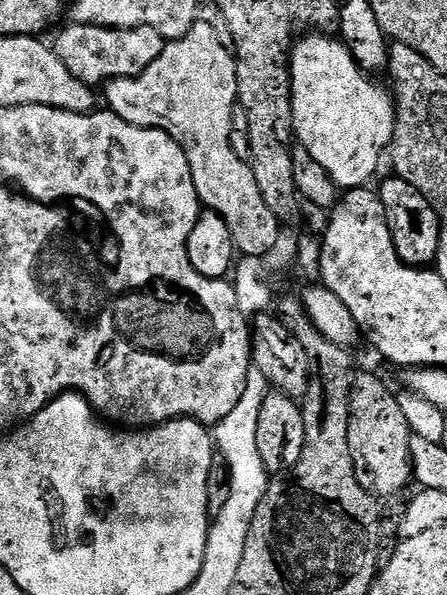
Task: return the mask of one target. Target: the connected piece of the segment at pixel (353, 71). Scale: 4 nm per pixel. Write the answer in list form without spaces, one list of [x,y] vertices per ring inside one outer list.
[[[310,32],[307,33],[305,36],[306,38],[302,38],[293,43],[291,52],[290,52],[290,99],[292,100],[292,116],[294,117],[294,137],[296,139],[297,145],[301,147],[301,149],[306,150],[309,152],[309,154],[312,156],[312,160],[317,160],[317,162],[320,163],[322,167],[324,167],[325,170],[328,171],[328,176],[332,176],[332,180],[339,186],[340,188],[362,188],[367,185],[366,182],[369,180],[370,177],[373,176],[374,173],[378,170],[378,165],[382,162],[382,154],[384,158],[384,151],[389,147],[390,143],[394,140],[394,128],[396,125],[396,107],[394,104],[394,99],[392,97],[391,91],[389,89],[386,90],[384,87],[381,86],[381,81],[375,80],[371,75],[364,73],[364,71],[361,70],[361,68],[358,67],[356,64],[356,60],[354,57],[350,54],[350,50],[340,41],[337,37],[334,36],[327,36],[325,33],[322,32]]]

